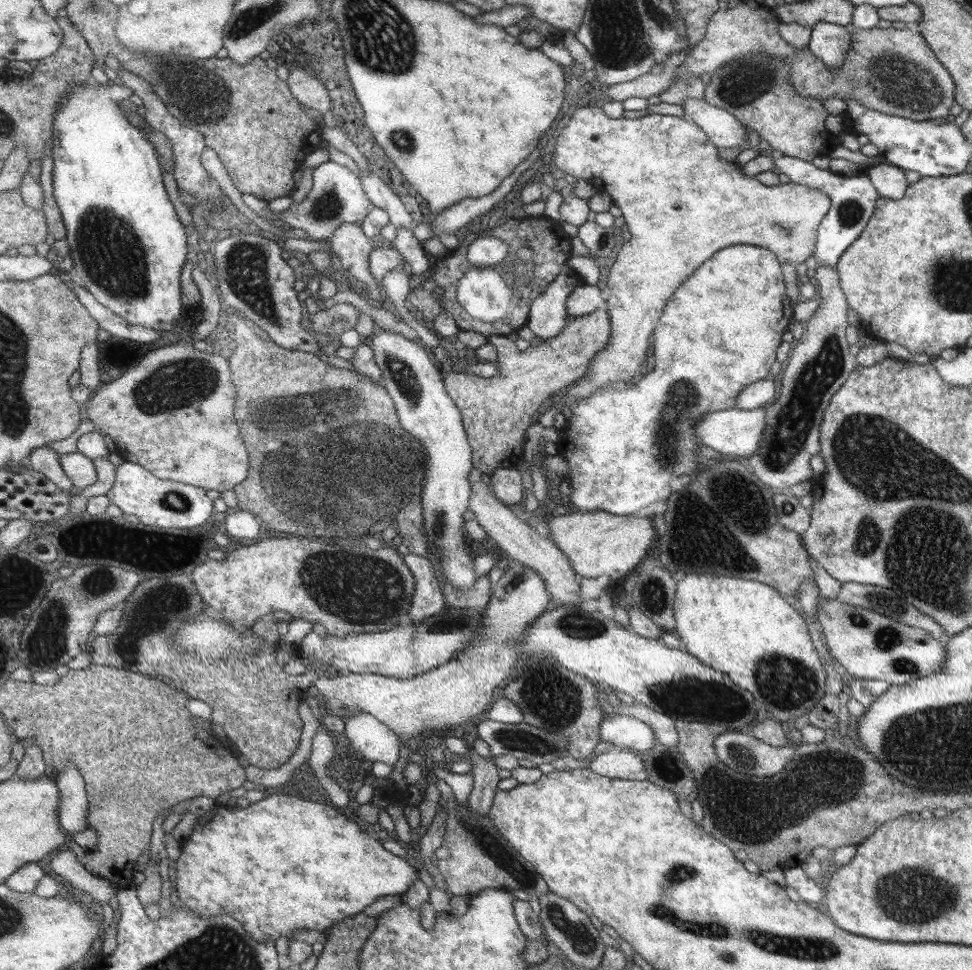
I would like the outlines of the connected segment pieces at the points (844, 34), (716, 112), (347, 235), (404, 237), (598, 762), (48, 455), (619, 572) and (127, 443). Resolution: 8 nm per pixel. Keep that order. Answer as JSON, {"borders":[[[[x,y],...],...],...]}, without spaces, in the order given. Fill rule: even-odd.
{"borders":[[[[819,22],[813,26],[807,50],[821,60],[828,70],[844,64],[845,53],[851,47],[851,34],[836,23]]],[[[685,99],[680,106],[683,116],[701,127],[719,150],[731,148],[741,152],[749,149],[745,128],[728,111],[706,103],[703,99]]],[[[355,223],[342,224],[327,238],[327,243],[330,252],[337,256],[341,270],[351,282],[362,286],[362,282],[373,280],[368,267],[368,256],[374,245]]],[[[411,226],[396,229],[391,246],[399,251],[404,262],[408,262],[411,276],[429,270],[427,259],[423,255],[424,250],[420,242],[415,239]]],[[[610,747],[605,753],[597,754],[586,767],[595,775],[611,779],[647,780],[640,755],[628,748]]],[[[51,447],[34,449],[29,458],[29,464],[52,480],[59,488],[69,493],[73,488],[73,481],[67,476],[62,465],[61,454]]],[[[572,510],[565,516],[553,518],[548,526],[548,538],[565,555],[577,580],[607,576],[613,582],[621,578],[639,564],[645,550],[651,548],[651,542],[655,540],[649,518],[616,516],[603,511],[581,513]]],[[[175,342],[169,346],[163,346],[142,355],[138,364],[125,370],[122,375],[111,376],[111,382],[98,388],[87,404],[88,419],[93,422],[95,430],[105,434],[111,442],[113,448],[122,452],[123,456],[129,461],[134,462],[142,467],[146,467],[158,479],[171,480],[173,482],[189,483],[191,486],[201,487],[208,491],[214,490],[218,493],[231,491],[235,485],[239,485],[248,474],[248,450],[241,442],[241,434],[235,426],[233,418],[233,402],[235,402],[235,384],[231,384],[231,372],[229,372],[229,363],[222,356],[215,356],[211,352],[196,350],[189,342]]]]}

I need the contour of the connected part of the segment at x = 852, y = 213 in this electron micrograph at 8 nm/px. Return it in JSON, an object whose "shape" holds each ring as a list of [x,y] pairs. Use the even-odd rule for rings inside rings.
{"shape":[[[774,154],[773,166],[791,182],[819,190],[829,199],[830,207],[824,220],[820,222],[816,248],[813,249],[812,255],[818,264],[821,263],[835,269],[837,259],[844,253],[844,250],[852,245],[852,242],[856,241],[856,238],[867,227],[868,221],[871,220],[876,201],[879,200],[876,187],[865,176],[845,176],[832,173],[828,169],[819,169],[810,162],[784,155]]]}

